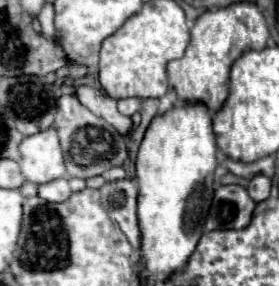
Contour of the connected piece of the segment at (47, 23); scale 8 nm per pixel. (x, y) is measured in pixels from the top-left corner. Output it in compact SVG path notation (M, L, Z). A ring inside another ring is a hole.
M46 4L46 6L40 10L38 20L40 20L40 24L42 24L42 30L40 30L42 36L48 38L48 40L52 40L52 38L54 38L54 6L52 6L52 4Z

